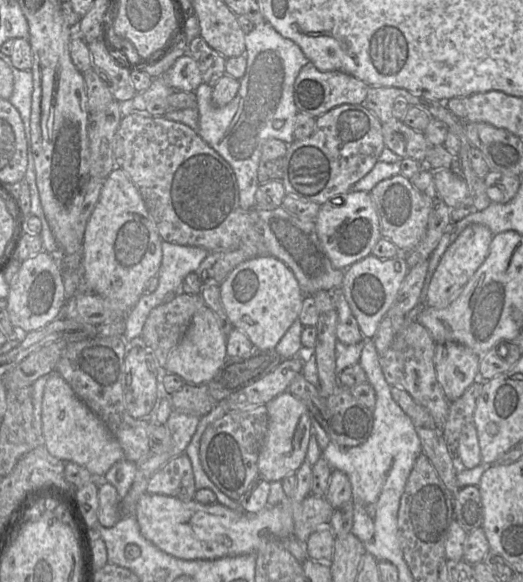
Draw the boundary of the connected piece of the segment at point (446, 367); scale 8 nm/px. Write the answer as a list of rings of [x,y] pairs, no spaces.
[[[454,341],[437,342],[434,364],[437,380],[449,402],[460,398],[479,378],[480,357],[469,347]]]

